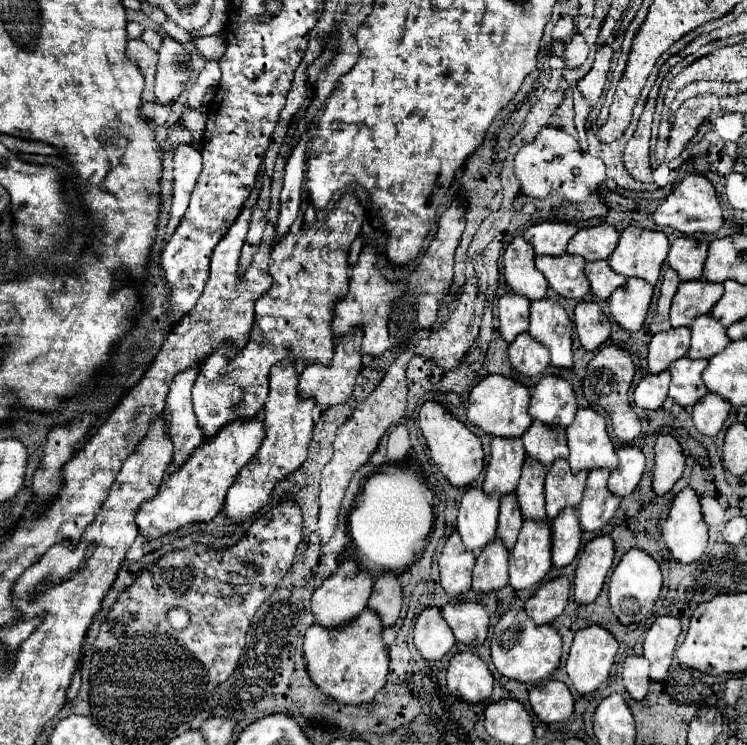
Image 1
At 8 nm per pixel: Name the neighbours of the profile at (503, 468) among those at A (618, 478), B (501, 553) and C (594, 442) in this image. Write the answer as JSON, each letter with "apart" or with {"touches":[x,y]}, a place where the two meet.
{"A":"apart","B":"apart","C":"apart"}

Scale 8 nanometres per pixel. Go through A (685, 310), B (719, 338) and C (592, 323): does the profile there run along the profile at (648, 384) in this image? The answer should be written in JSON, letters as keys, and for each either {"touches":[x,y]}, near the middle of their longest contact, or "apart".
{"A":"apart","B":"apart","C":"apart"}

